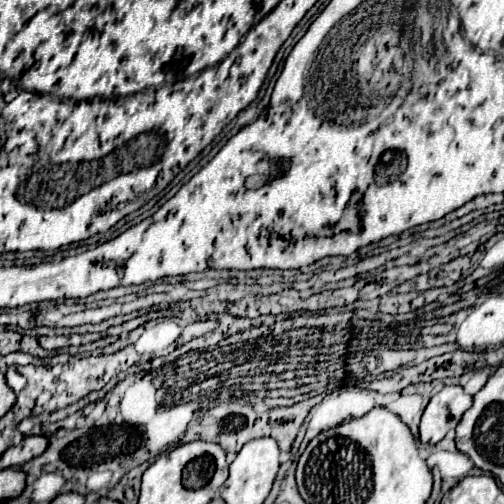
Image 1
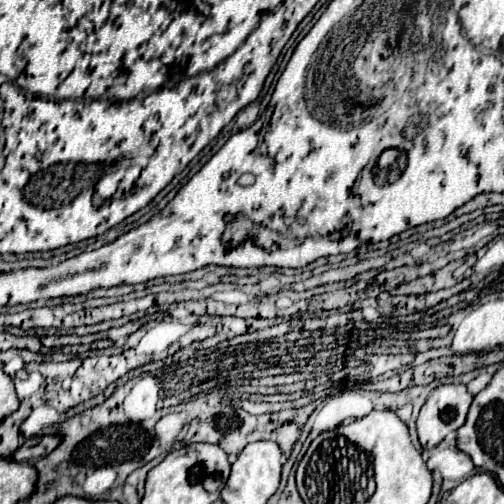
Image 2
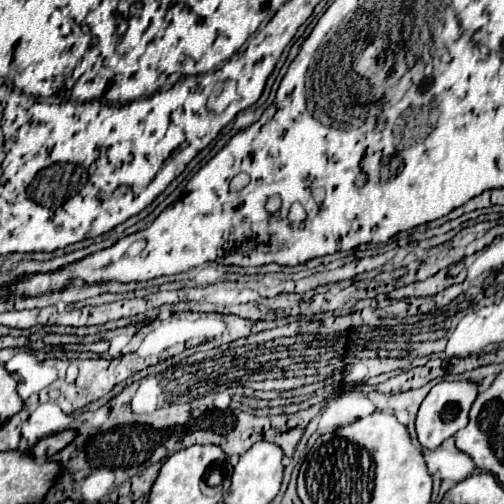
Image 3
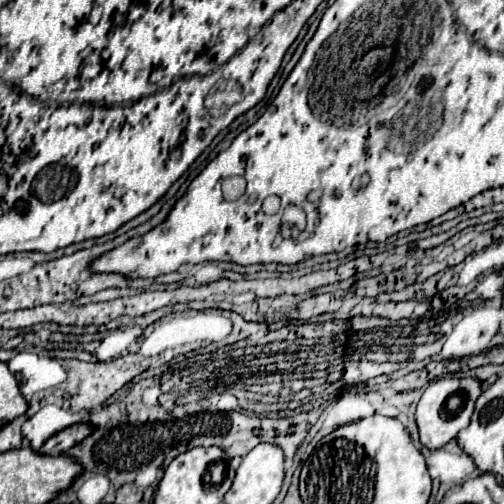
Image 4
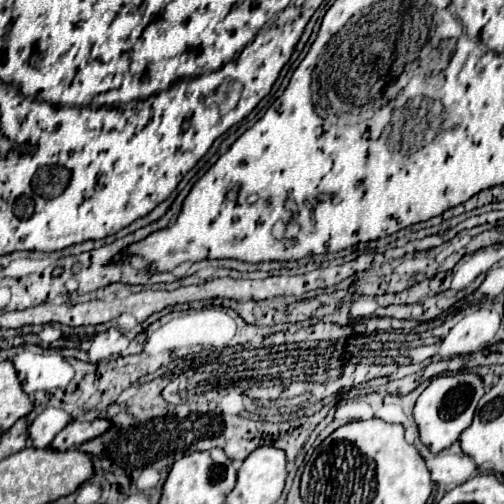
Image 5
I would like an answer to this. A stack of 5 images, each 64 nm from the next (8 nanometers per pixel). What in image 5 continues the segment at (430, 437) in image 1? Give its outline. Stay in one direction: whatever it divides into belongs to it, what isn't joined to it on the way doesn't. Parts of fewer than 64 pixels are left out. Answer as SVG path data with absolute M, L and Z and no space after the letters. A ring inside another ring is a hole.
M452 374L452 376L438 376L432 378L428 388L418 396L414 406L414 420L420 430L420 440L428 446L430 452L438 454L452 446L462 430L472 424L478 400L484 396L484 382L478 374Z

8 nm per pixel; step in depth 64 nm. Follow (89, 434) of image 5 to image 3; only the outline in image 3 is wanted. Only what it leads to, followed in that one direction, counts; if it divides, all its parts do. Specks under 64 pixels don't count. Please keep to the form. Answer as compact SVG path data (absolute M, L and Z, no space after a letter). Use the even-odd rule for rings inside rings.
M62 430L62 432L56 432L54 436L48 436L44 440L40 440L36 444L36 448L32 450L32 454L36 456L36 460L48 460L52 458L56 452L64 450L72 440L76 438L76 430Z

